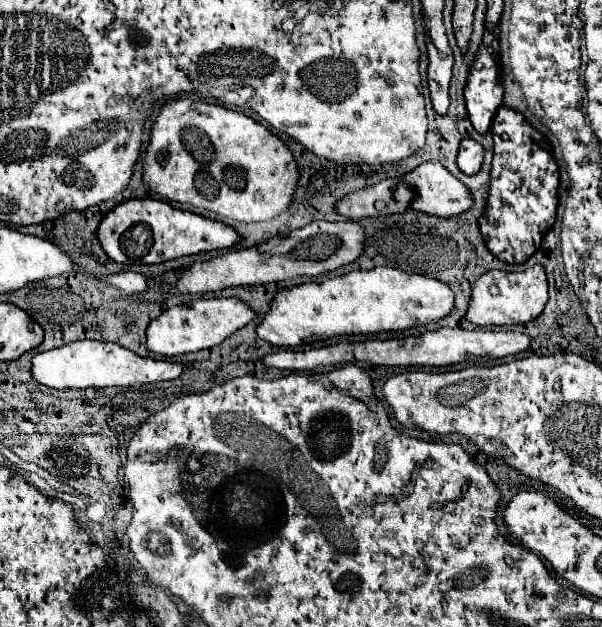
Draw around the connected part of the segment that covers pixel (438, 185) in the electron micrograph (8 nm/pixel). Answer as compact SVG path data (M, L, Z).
M437 161L433 163L423 163L417 169L413 169L411 173L401 177L403 183L407 183L413 191L413 201L411 201L411 209L415 211L423 211L427 215L437 215L437 217L453 217L459 213L465 213L467 209L471 209L471 193L469 189L455 179L443 165L439 165Z

